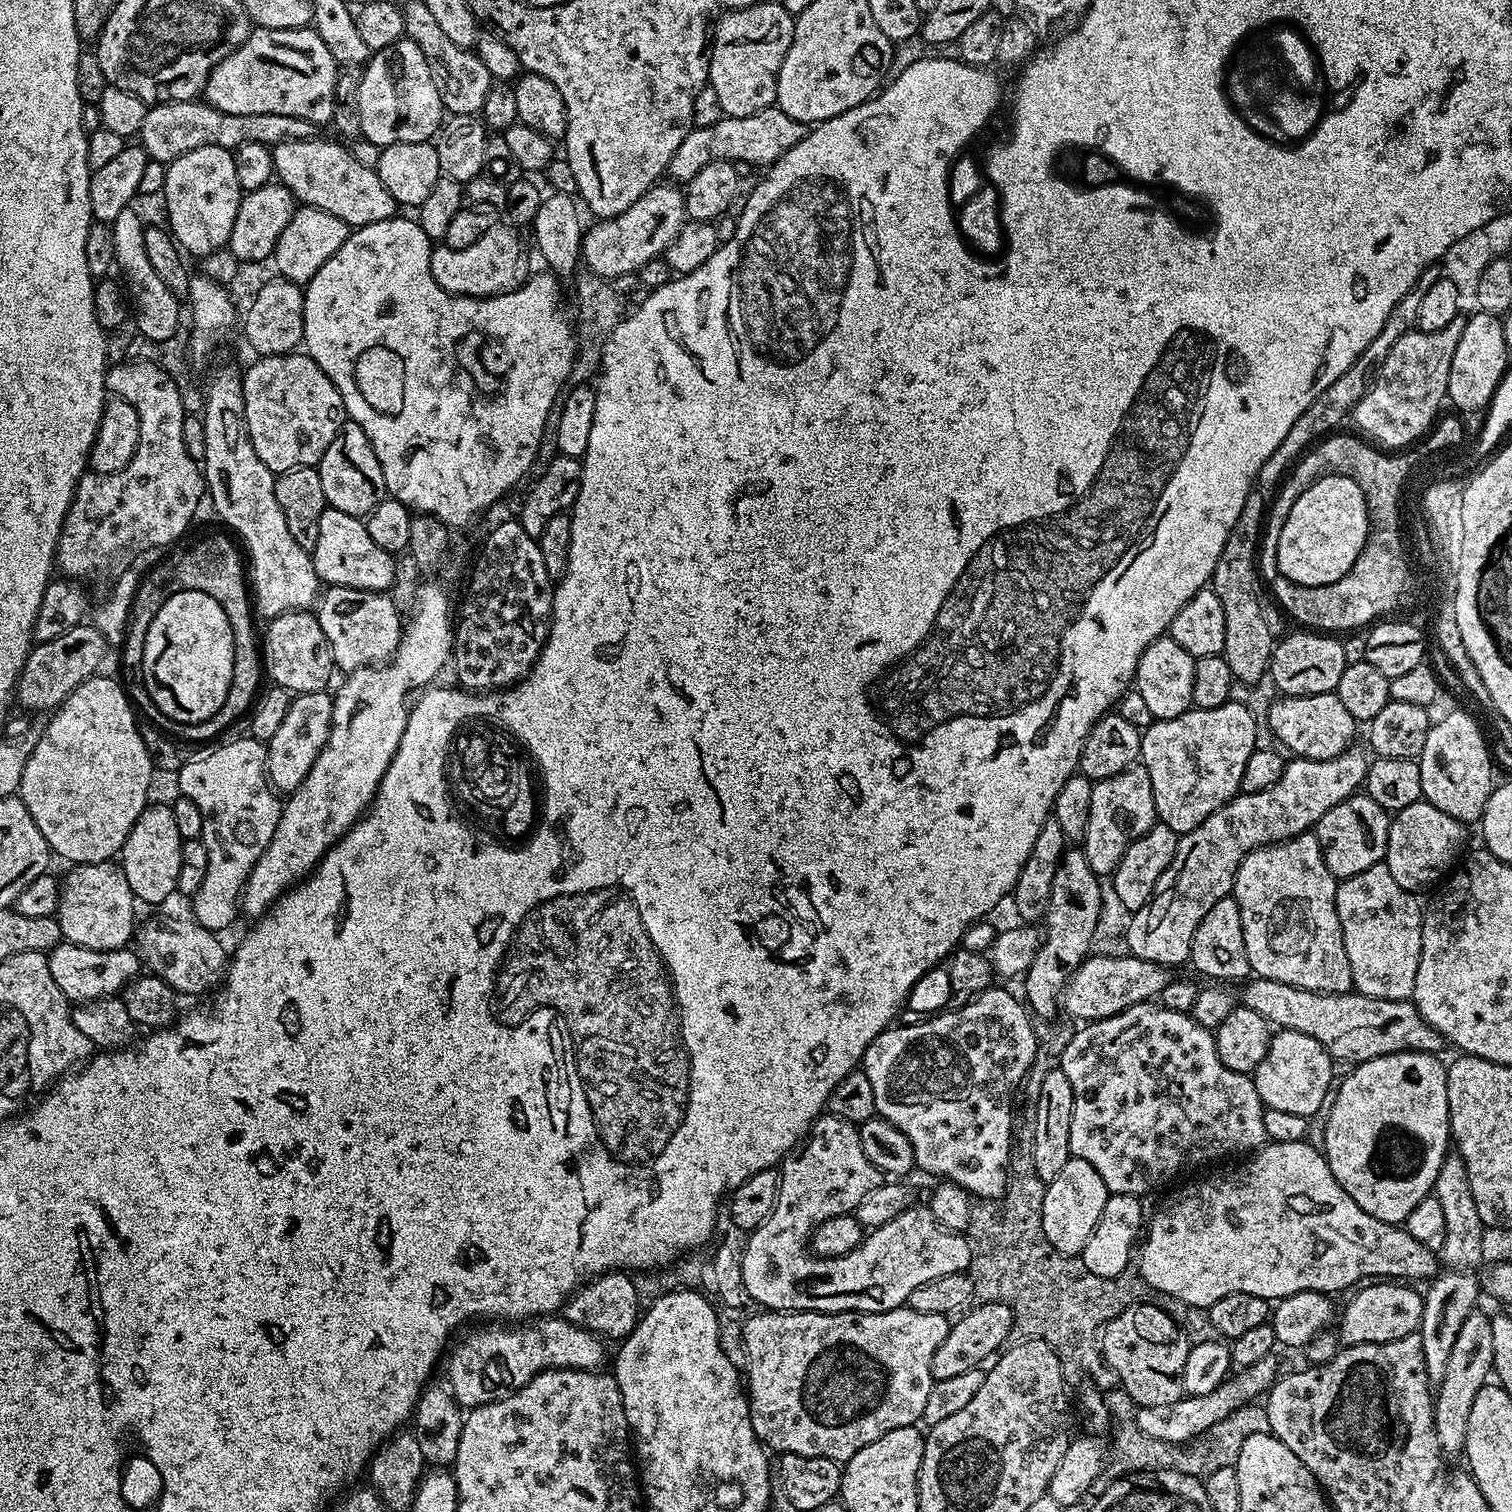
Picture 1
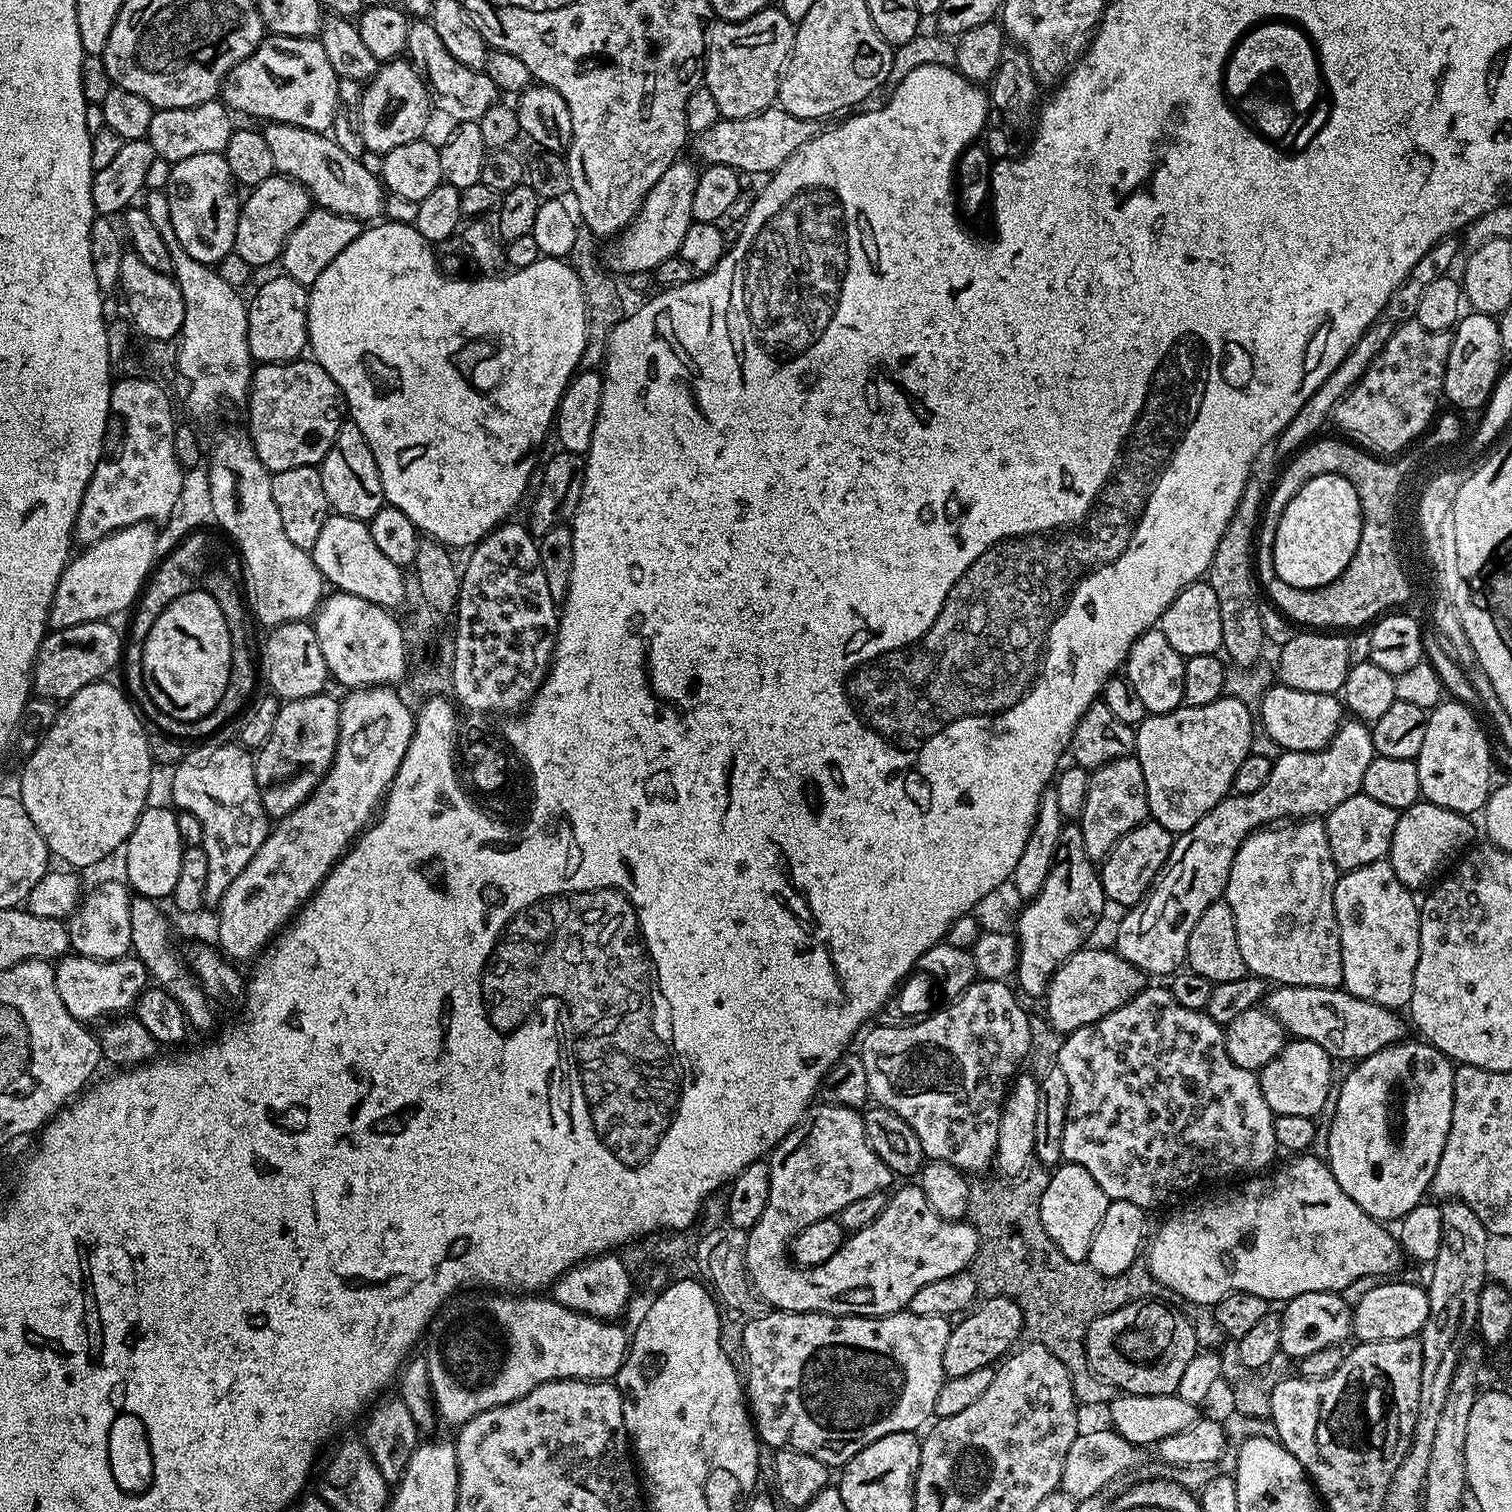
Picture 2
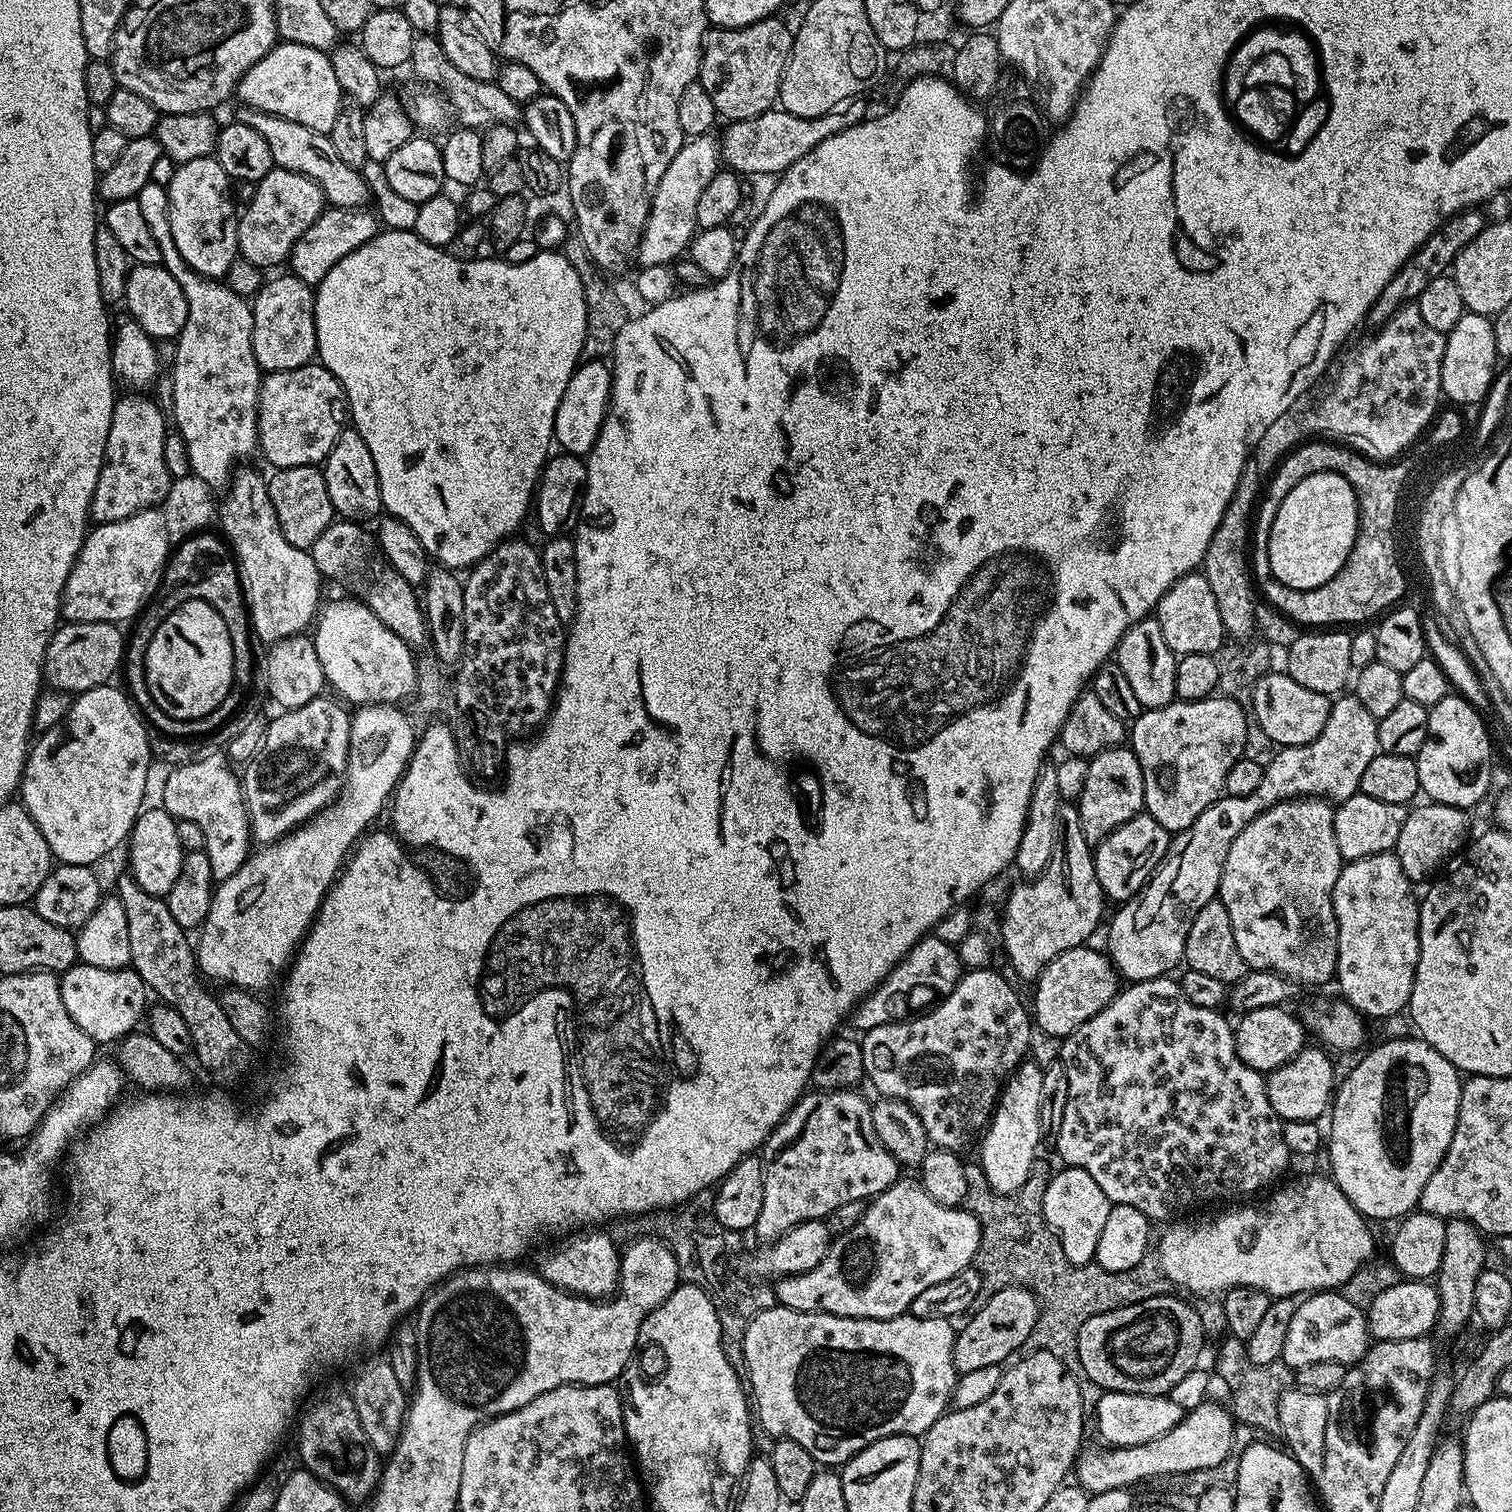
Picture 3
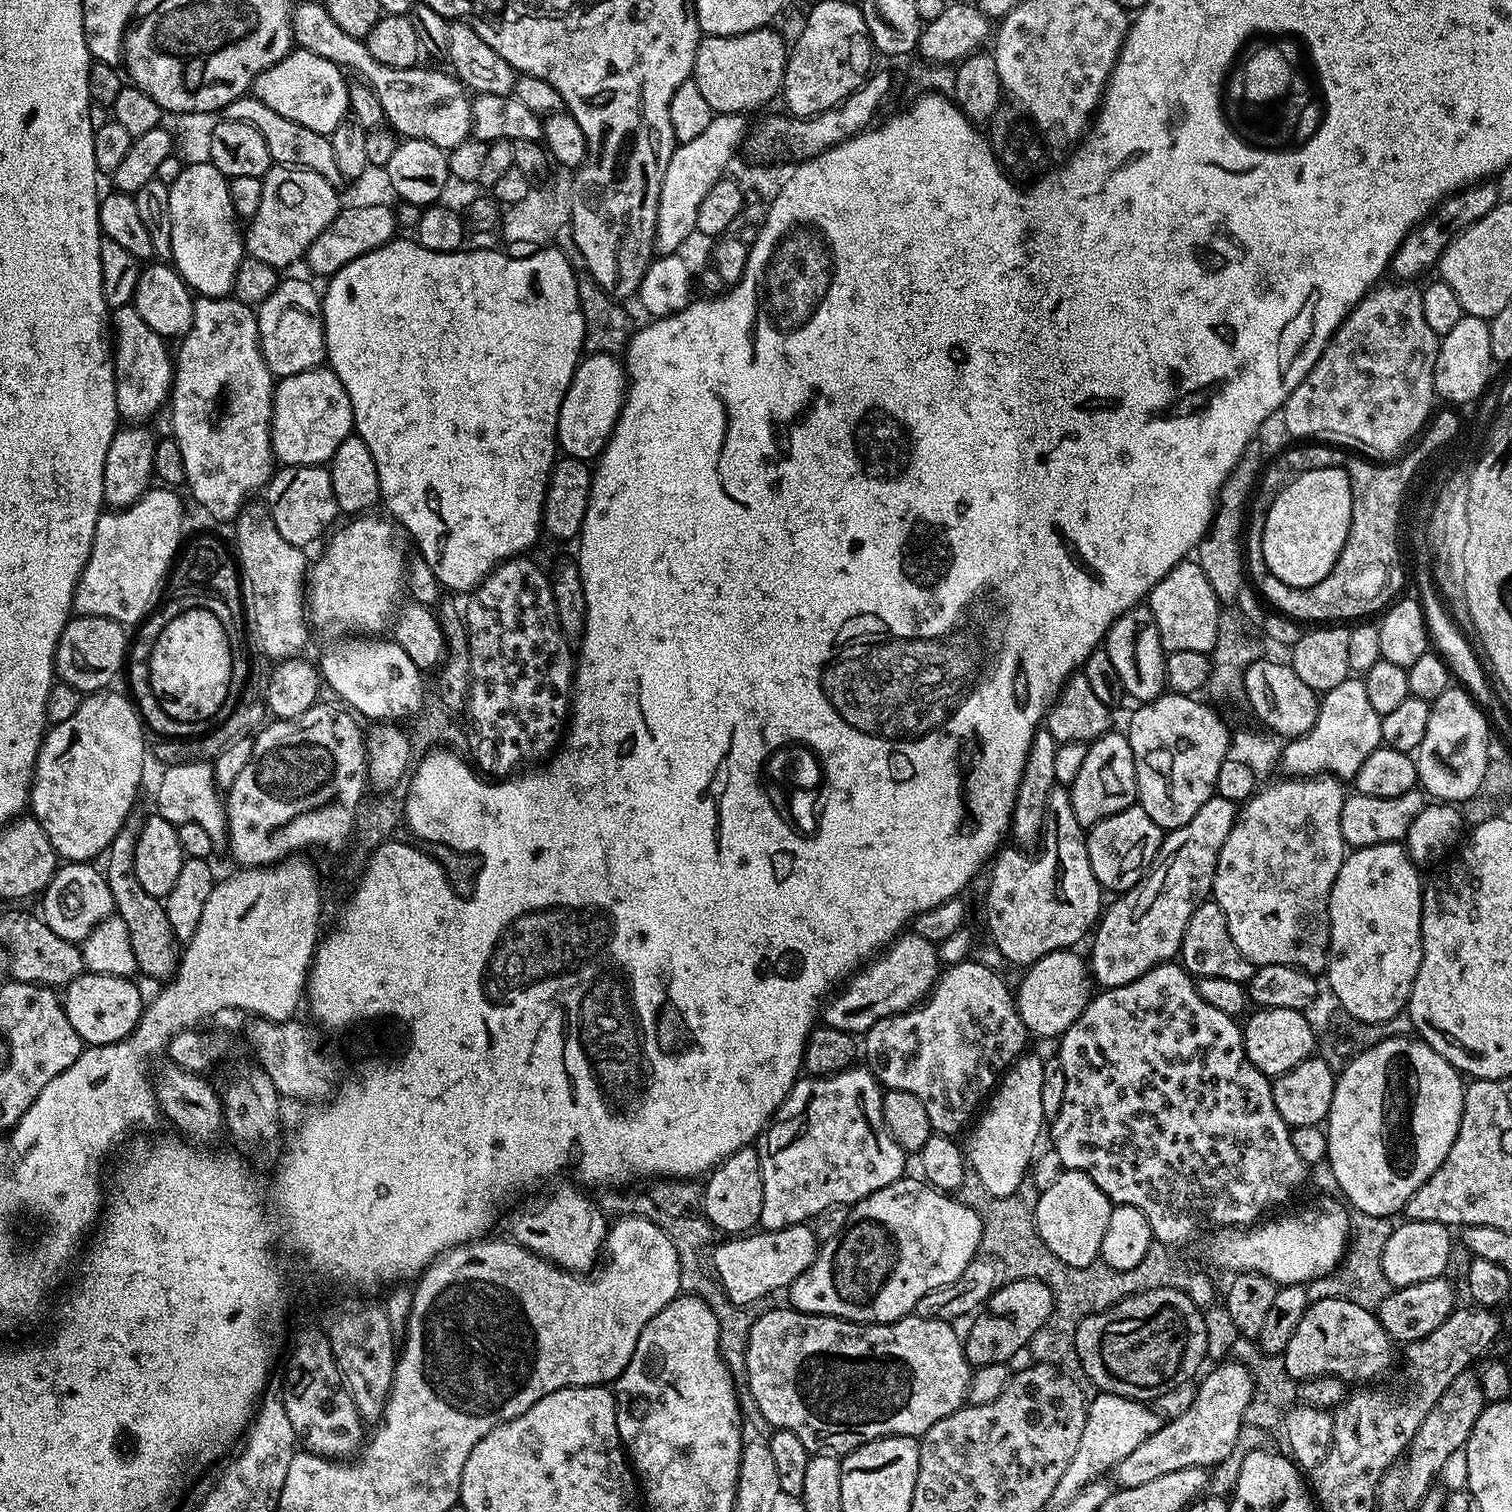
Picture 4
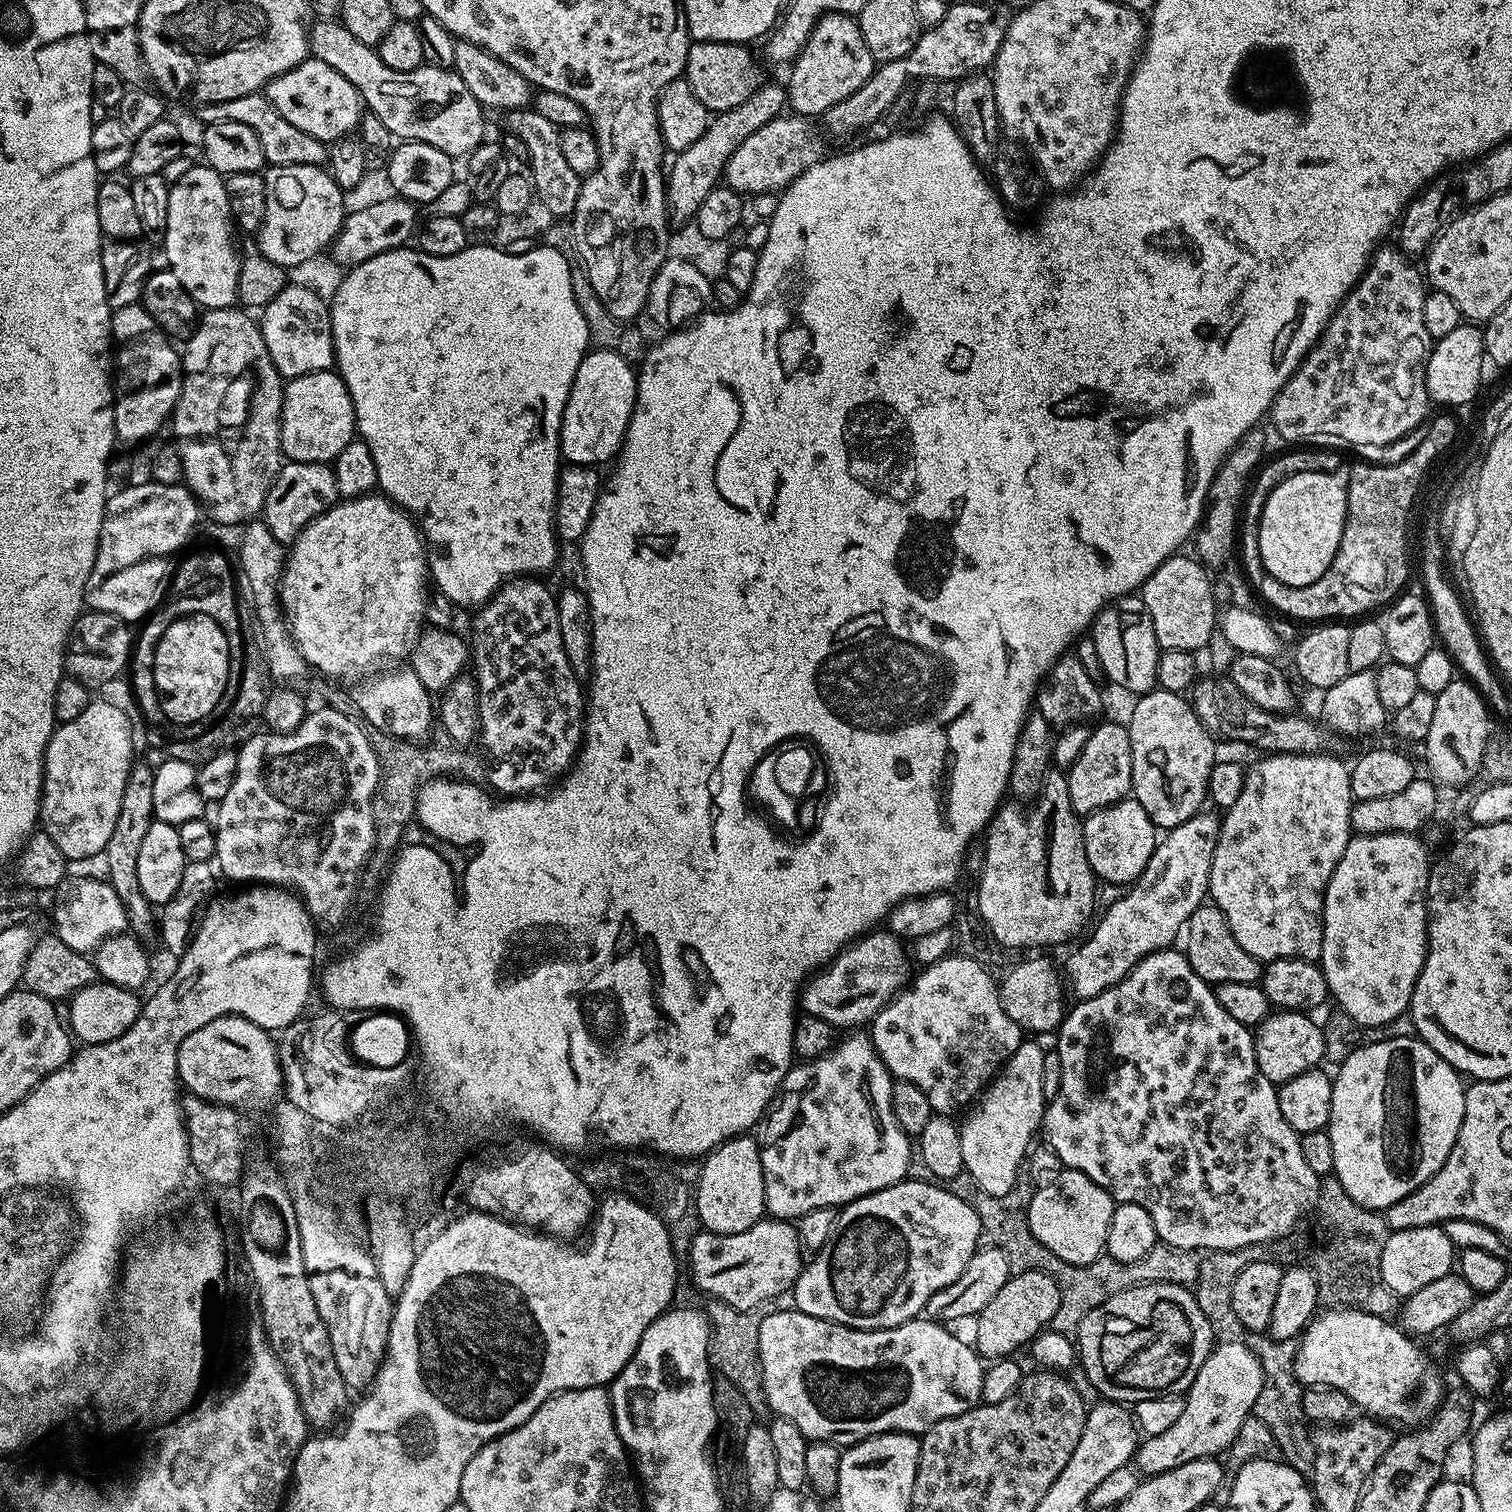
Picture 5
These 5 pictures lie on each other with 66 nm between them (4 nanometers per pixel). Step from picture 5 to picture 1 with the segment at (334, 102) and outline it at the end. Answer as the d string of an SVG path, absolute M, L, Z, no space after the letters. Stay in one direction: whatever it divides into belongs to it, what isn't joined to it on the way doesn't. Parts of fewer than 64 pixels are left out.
M253 27L252 33L210 74L204 84L203 99L211 107L226 114L282 114L294 118L306 119L317 126L326 125L332 119L332 108L335 102L335 84L338 65L335 58L326 50L326 42L318 38L311 27L291 28L290 30L270 30Z

